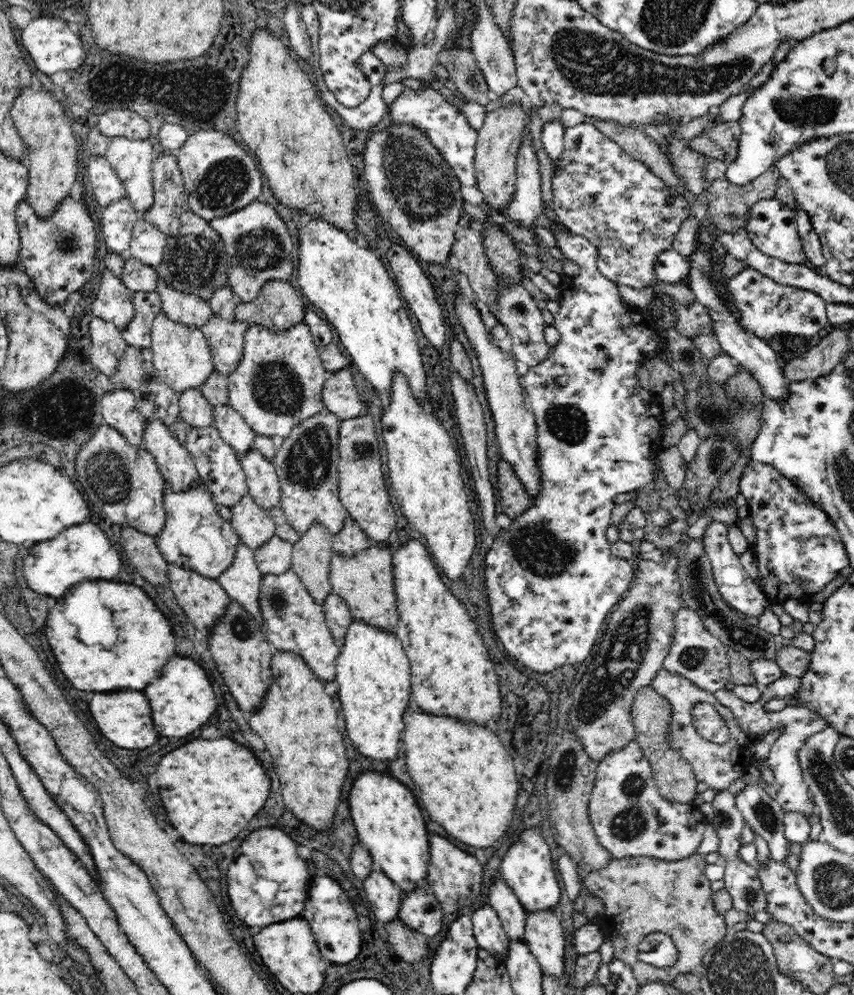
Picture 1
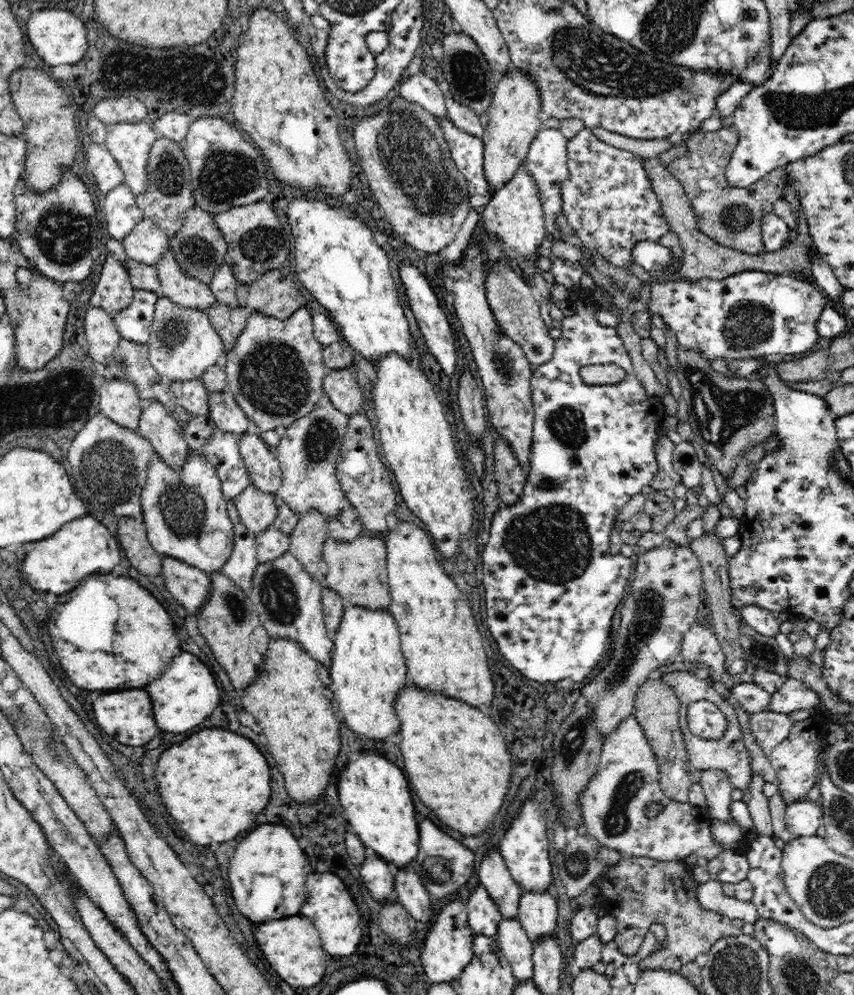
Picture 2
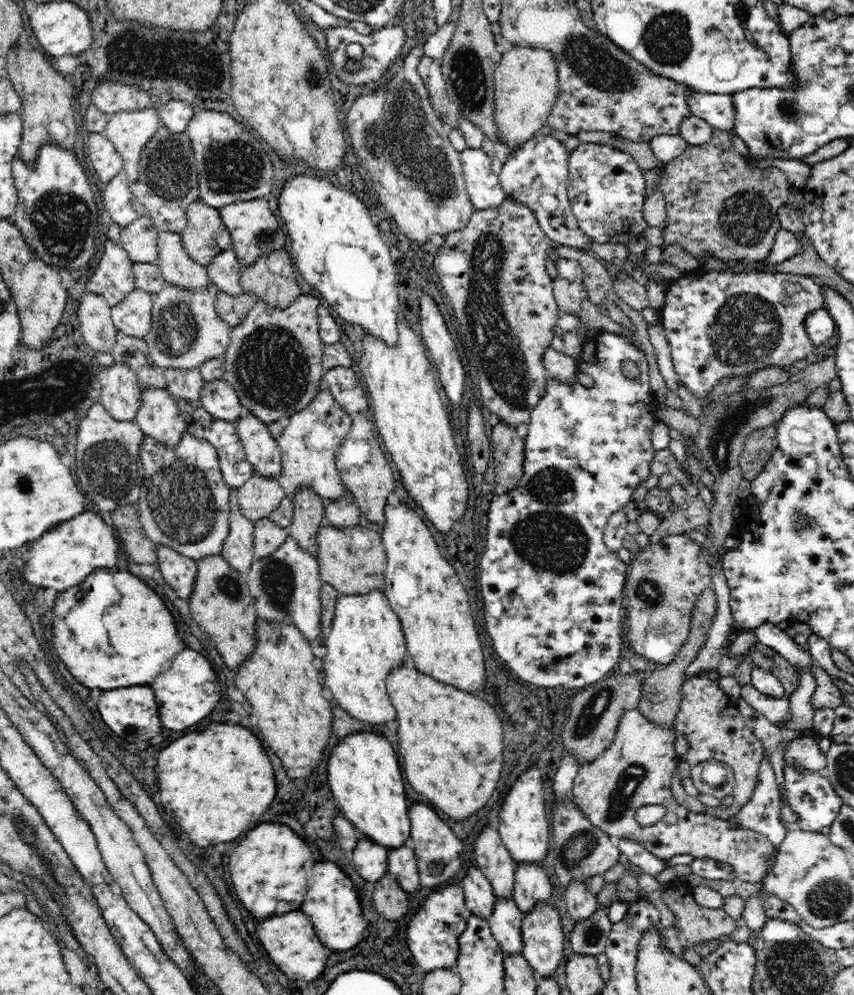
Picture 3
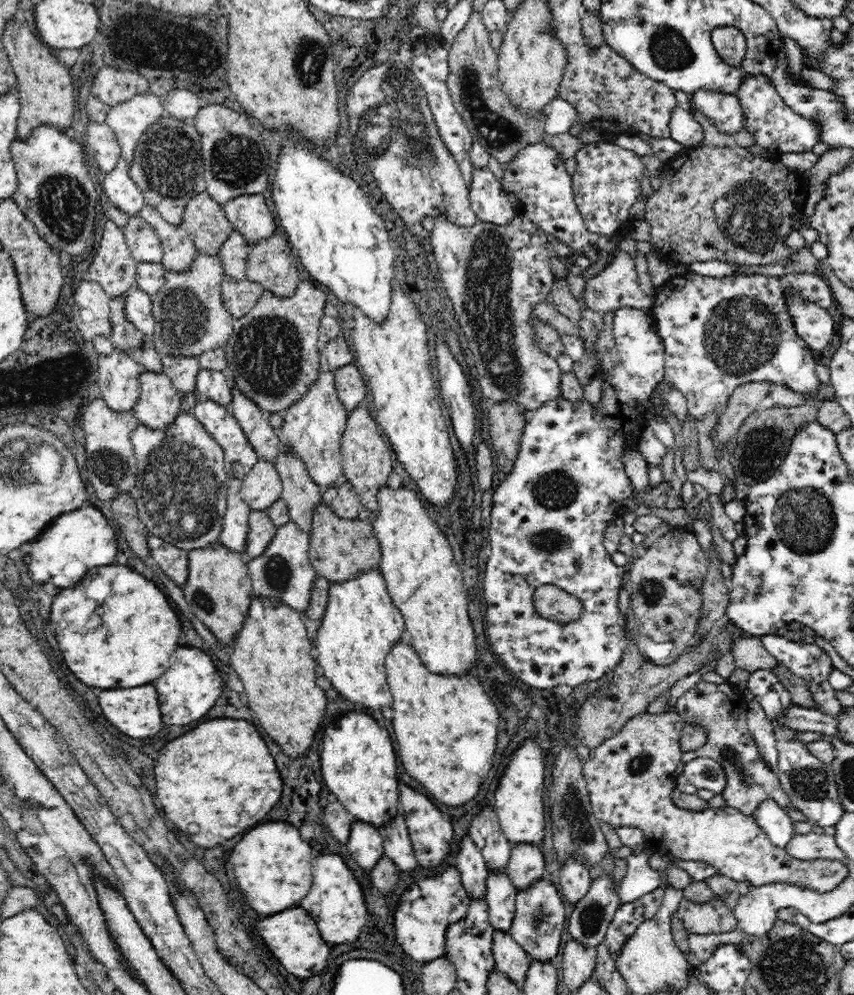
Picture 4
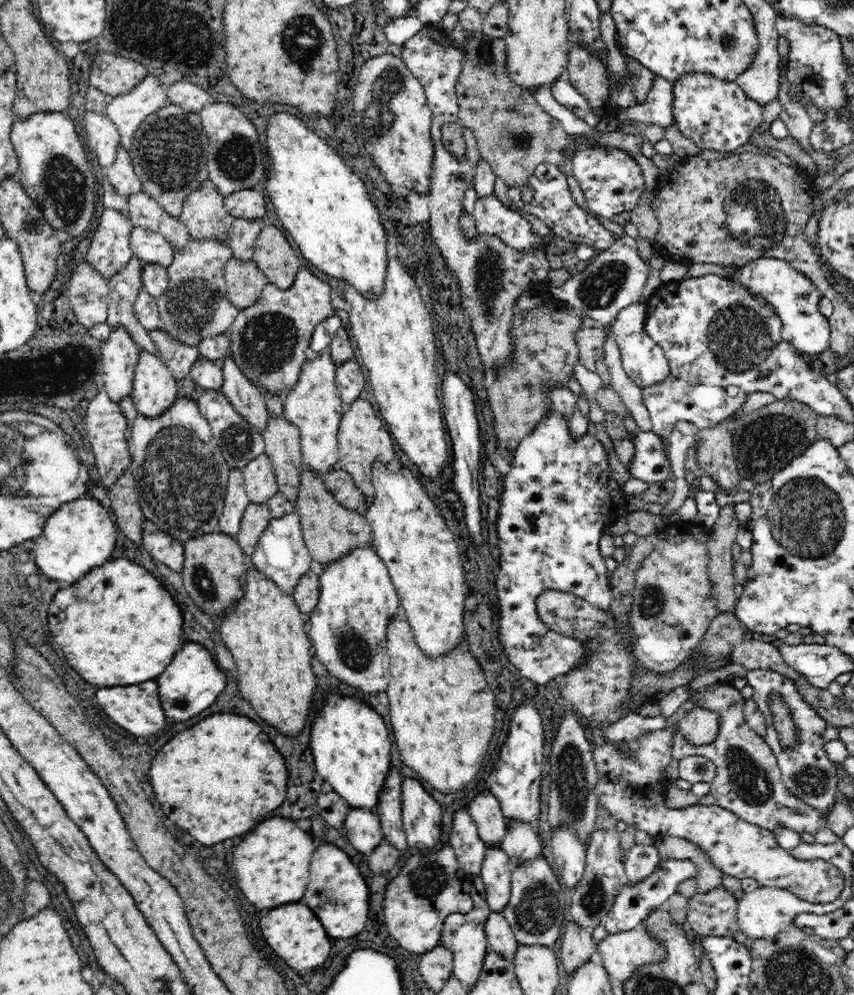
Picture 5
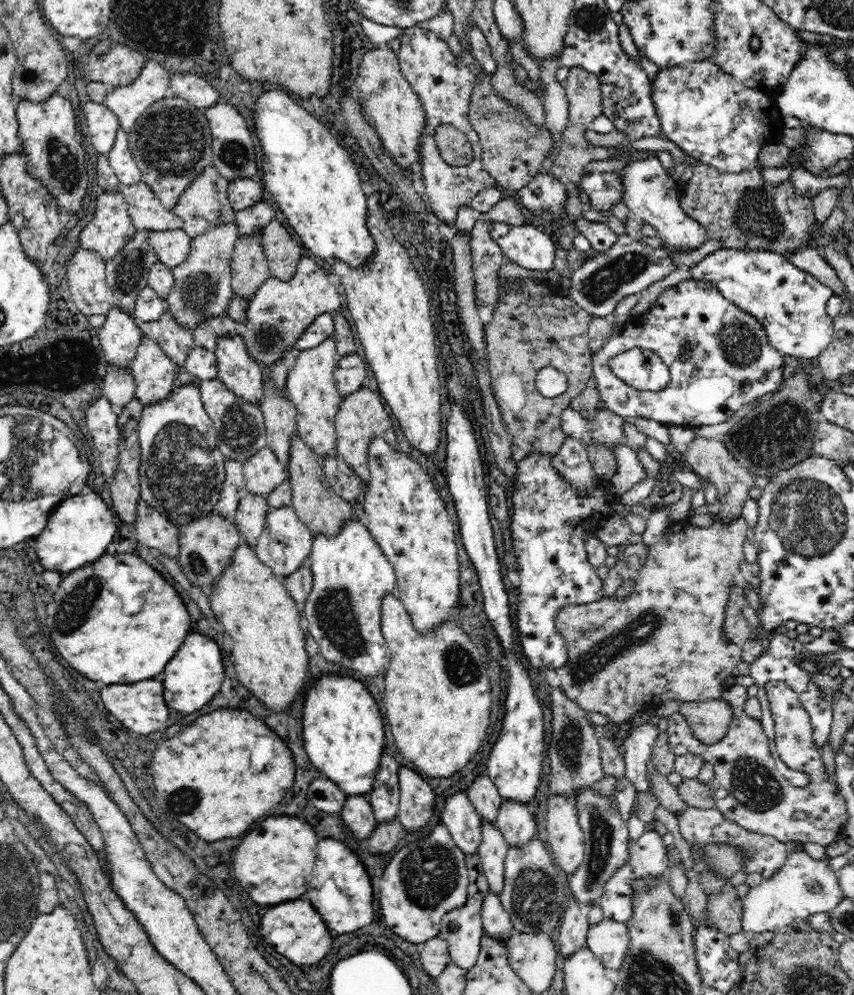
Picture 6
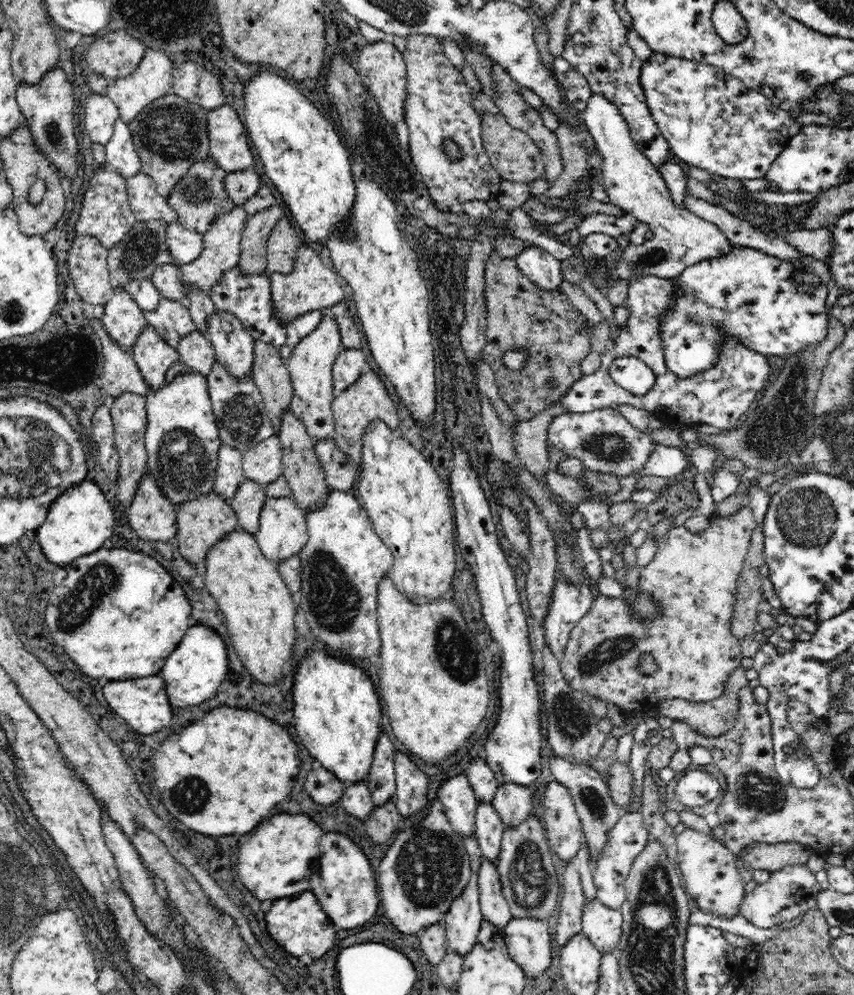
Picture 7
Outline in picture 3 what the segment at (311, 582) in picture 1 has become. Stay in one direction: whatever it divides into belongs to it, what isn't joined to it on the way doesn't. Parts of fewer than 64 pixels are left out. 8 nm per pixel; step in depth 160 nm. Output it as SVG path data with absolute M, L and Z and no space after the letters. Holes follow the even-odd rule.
M312 489L302 490L291 499L294 514L288 534L303 550L316 557L318 529L325 523L326 502Z

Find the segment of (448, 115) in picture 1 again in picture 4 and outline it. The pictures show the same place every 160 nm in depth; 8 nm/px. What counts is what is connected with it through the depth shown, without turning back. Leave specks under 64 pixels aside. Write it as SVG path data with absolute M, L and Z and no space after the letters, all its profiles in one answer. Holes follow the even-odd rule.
M474 169L469 189L469 203L479 222L504 226L517 215L501 183L486 169Z

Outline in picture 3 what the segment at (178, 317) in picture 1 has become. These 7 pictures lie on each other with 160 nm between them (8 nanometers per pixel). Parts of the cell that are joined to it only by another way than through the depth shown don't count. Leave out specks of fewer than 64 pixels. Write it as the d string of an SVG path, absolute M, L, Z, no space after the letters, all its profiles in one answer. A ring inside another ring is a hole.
M158 231L158 256L155 263L160 267L167 283L182 289L197 291L209 285L207 267L202 266L184 249L181 233Z

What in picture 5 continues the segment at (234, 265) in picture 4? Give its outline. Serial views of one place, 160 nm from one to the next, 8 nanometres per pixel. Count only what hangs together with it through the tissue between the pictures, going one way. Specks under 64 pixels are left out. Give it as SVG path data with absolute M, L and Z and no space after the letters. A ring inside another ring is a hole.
M236 217L233 219L227 241L234 258L242 261L250 261L253 258L256 239L267 224L269 222L266 218L244 219Z

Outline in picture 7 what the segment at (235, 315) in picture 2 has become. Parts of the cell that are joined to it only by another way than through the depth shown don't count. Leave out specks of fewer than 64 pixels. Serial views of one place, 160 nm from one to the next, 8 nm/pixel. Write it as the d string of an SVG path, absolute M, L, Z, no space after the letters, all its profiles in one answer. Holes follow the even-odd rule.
M276 203L247 218L238 262L238 269L244 275L260 274L267 270L266 243L274 226L284 217L284 208L280 203Z

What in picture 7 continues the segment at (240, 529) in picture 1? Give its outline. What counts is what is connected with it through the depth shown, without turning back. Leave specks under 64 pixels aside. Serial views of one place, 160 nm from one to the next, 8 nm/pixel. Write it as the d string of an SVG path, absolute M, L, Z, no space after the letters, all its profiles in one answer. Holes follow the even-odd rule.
M269 436L243 453L242 468L245 478L258 485L266 486L274 482L283 474L283 452L279 436Z

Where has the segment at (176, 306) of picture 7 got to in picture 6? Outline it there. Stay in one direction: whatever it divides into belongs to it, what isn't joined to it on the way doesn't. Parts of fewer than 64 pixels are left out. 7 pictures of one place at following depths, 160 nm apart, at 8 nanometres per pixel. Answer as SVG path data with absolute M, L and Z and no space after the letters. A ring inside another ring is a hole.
M166 309L158 320L138 321L144 336L156 341L176 366L184 365L189 350L194 348L195 340L191 330L185 330L176 323L172 311Z

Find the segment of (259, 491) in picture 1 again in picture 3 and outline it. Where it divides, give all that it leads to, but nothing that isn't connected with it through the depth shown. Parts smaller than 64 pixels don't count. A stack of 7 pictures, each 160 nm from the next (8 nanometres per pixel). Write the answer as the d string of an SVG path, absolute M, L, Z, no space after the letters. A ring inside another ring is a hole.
M248 412L235 420L237 435L243 444L246 459L258 475L278 478L282 470L282 453L268 426Z

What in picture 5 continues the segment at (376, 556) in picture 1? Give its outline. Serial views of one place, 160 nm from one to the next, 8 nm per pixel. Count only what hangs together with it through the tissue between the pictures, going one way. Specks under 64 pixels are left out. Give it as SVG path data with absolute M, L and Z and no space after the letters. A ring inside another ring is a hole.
M304 464L301 466L301 479L295 509L296 514L300 517L306 547L313 560L320 563L321 566L341 559L354 548L362 548L362 546L373 548L372 528L366 518L358 512L340 505L334 495L328 491L322 476L312 469L308 469Z

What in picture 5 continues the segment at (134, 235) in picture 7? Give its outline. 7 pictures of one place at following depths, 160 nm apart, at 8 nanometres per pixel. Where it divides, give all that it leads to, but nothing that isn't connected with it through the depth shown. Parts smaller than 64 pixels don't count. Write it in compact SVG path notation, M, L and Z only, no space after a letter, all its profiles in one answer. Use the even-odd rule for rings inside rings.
M134 255L114 277L109 278L108 286L111 293L107 296L107 324L112 330L117 326L126 327L126 331L136 341L138 349L156 355L158 350L155 342L134 313L134 300L143 288L140 274L144 264L140 257Z

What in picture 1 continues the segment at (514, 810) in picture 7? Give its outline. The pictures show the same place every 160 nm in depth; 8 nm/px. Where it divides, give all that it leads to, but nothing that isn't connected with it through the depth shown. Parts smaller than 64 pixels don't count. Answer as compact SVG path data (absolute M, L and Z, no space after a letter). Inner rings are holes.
M544 911L527 913L525 920L525 930L523 941L536 957L536 961L542 967L542 974L552 975L556 979L564 976L564 928L560 925L560 915L558 911Z

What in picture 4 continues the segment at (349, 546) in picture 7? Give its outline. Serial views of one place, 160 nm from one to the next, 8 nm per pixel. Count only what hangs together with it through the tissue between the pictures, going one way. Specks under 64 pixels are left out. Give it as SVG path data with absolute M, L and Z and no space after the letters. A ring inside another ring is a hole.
M379 569L360 572L356 578L342 582L342 584L332 583L329 586L328 602L322 617L322 624L314 639L315 657L323 670L323 676L330 681L331 686L339 694L342 694L343 698L348 698L350 702L362 704L372 710L376 708L380 710L382 706L391 707L393 696L386 680L385 658L394 648L394 644L398 644L406 637L404 628L404 617L392 602L386 580Z

